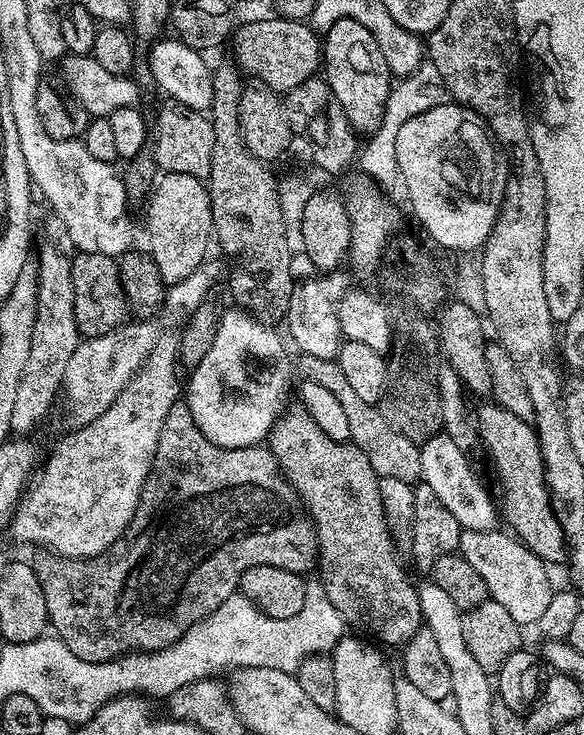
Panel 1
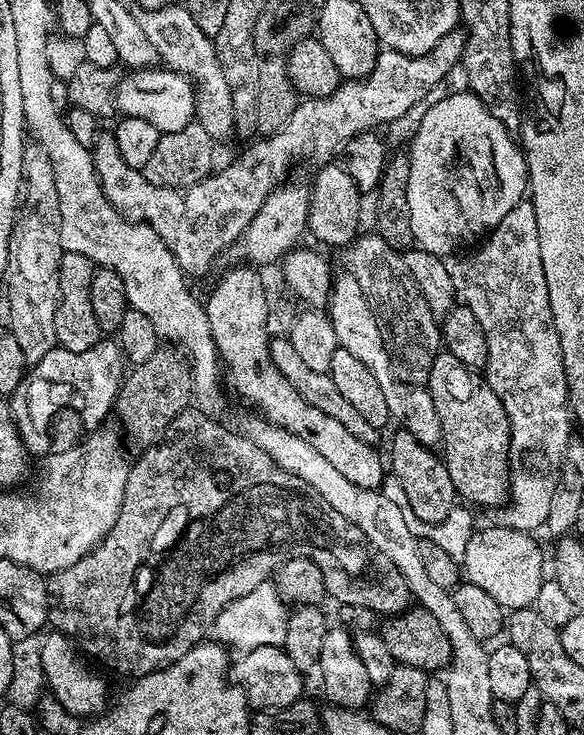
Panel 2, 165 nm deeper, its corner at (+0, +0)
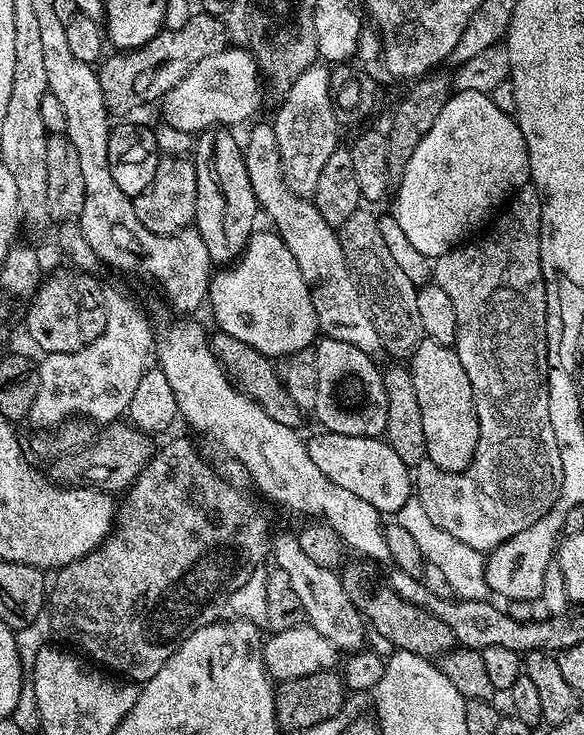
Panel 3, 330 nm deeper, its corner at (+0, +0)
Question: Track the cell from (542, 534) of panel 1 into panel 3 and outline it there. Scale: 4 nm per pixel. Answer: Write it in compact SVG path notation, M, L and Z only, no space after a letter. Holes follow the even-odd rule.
M423 339L410 358L410 371L414 382L414 394L418 394L418 410L422 410L422 430L426 434L426 459L447 472L461 472L470 466L474 458L474 446L478 446L478 414L474 402L474 390L462 362L458 362L455 347L445 346L430 339Z

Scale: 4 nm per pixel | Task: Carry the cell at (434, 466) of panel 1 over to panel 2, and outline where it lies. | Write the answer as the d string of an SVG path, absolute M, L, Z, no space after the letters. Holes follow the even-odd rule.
M350 274L337 275L332 282L332 291L328 293L326 311L330 322L334 326L336 343L339 347L350 350L362 366L374 374L378 386L386 398L389 417L399 427L405 428L418 442L422 442L427 448L435 449L441 443L440 423L438 422L438 410L434 410L434 398L430 398L427 387L421 384L410 384L401 378L396 367L392 364L392 355L387 352L382 342L382 334L378 330L378 322L372 316L370 306L362 294L362 286L358 286L356 279Z

